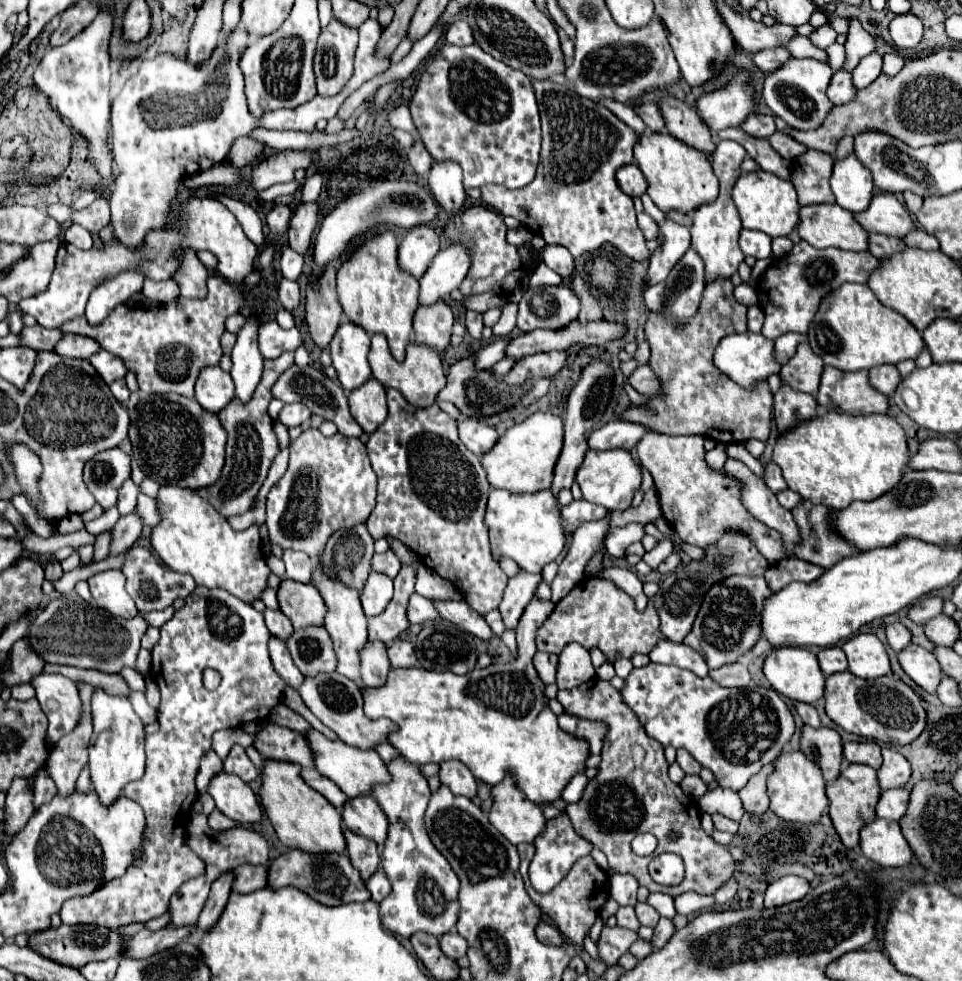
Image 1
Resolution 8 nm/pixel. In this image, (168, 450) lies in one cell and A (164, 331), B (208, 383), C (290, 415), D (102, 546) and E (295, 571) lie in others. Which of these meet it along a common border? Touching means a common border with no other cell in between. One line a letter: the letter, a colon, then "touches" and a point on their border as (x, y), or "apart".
A: touches (170, 393)
B: touches (202, 407)
C: apart
D: apart
E: apart

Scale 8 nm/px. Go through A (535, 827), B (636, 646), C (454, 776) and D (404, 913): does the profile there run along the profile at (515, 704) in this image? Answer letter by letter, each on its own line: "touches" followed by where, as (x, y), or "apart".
A: touches (518, 787)
B: touches (540, 626)
C: touches (464, 765)
D: touches (408, 761)

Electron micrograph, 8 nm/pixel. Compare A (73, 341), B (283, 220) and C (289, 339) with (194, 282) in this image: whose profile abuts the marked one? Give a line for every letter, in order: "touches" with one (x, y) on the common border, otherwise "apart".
A: apart
B: apart
C: apart

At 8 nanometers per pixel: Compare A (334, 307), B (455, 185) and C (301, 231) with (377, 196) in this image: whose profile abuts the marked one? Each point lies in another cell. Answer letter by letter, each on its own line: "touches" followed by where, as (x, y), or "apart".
A: touches (322, 270)
B: touches (434, 199)
C: touches (315, 233)

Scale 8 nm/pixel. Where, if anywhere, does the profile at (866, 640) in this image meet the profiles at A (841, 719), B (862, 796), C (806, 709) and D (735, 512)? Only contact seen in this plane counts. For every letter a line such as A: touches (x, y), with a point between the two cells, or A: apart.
A: touches (864, 678)
B: apart
C: apart
D: apart

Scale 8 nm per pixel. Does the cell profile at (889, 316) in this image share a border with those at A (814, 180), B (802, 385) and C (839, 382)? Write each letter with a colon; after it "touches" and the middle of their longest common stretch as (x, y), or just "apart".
A: apart
B: touches (816, 354)
C: touches (846, 370)

